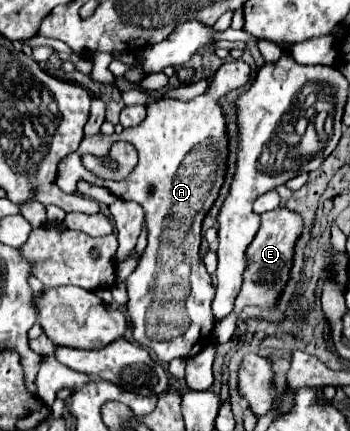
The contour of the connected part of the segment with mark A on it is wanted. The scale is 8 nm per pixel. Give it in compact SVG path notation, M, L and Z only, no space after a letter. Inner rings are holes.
M234 59L224 61L224 65L216 71L216 75L214 75L214 79L212 79L212 85L208 87L206 95L196 97L196 99L192 99L190 103L184 103L184 101L178 101L178 99L162 97L162 99L152 101L152 103L148 105L148 115L146 115L146 119L142 121L142 125L138 125L138 127L130 127L130 129L124 129L124 133L120 133L120 135L105 136L99 132L98 149L110 149L114 142L122 141L122 139L124 139L124 141L132 143L132 145L136 147L136 151L138 151L140 161L138 161L136 169L134 169L126 179L122 179L122 181L104 181L104 179L99 177L96 179L96 177L94 177L90 171L86 171L84 165L80 163L80 153L72 153L70 157L64 157L64 159L58 163L58 179L56 179L56 183L58 183L58 187L60 187L64 193L76 193L76 191L78 191L78 189L76 189L78 181L86 181L86 183L90 183L90 185L98 185L98 187L108 189L112 195L116 195L116 197L120 199L138 201L138 203L144 207L144 211L146 211L146 229L148 229L148 247L146 247L146 251L144 251L144 255L142 255L140 265L136 267L136 271L126 279L126 287L128 287L128 305L126 305L126 307L128 307L128 313L130 313L134 339L136 339L142 347L148 347L150 351L154 351L156 357L158 357L160 361L164 361L164 363L170 363L174 357L182 357L182 359L186 359L186 357L194 357L196 353L200 353L200 351L210 343L210 333L212 333L212 329L214 329L214 315L212 315L212 307L210 307L210 303L212 303L212 299L214 299L214 287L212 287L212 279L210 279L206 267L202 265L202 259L200 259L200 253L198 253L198 249L200 249L200 241L202 241L202 237L200 237L200 229L202 229L202 221L204 221L206 213L210 211L210 207L214 205L214 201L216 201L216 197L218 197L218 193L220 193L220 187L222 187L222 183L224 183L224 175L226 175L226 161L228 161L228 133L226 133L226 113L224 113L224 109L220 107L220 101L222 101L222 97L224 97L226 93L244 87L244 85L248 83L248 79L250 79L250 67L248 67L242 59L238 59L238 61L234 61ZM168 231L186 231L186 233L184 233L184 241L182 241L182 237L178 237L178 233L168 233ZM166 285L180 285L182 291L186 293L184 301L176 303L174 297L166 293L166 291L168 291ZM198 341L200 341L200 351L192 351L192 347L194 347Z

